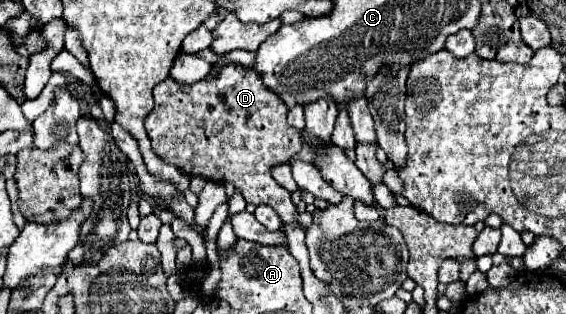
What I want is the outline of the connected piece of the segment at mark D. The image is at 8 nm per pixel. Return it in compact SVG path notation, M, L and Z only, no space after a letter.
M230 63L218 72L211 70L206 79L198 81L198 85L180 85L168 77L154 87L154 99L156 105L146 117L146 133L152 141L154 153L162 161L176 165L186 175L198 175L216 183L232 183L242 191L246 203L270 205L274 211L278 211L284 225L298 225L294 219L298 211L290 199L290 191L278 185L270 171L274 165L288 163L302 149L300 133L286 123L288 107L262 83L258 71Z

